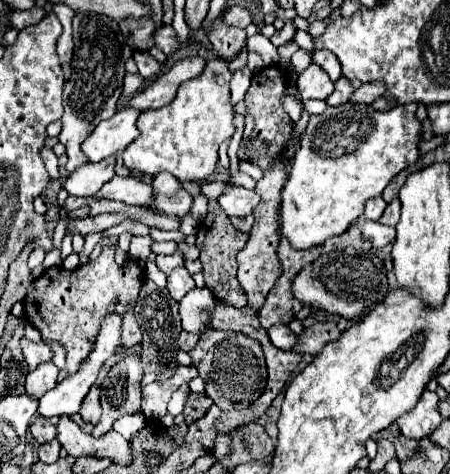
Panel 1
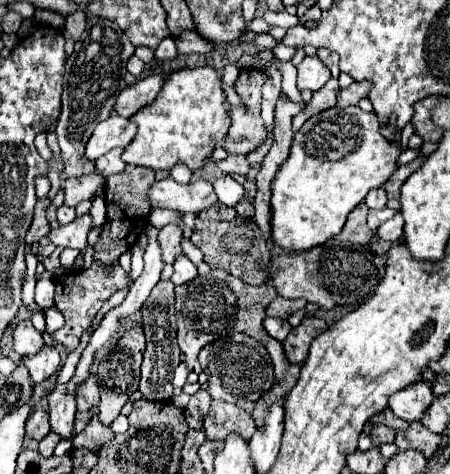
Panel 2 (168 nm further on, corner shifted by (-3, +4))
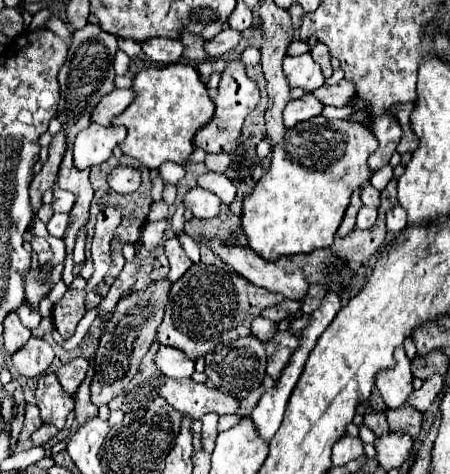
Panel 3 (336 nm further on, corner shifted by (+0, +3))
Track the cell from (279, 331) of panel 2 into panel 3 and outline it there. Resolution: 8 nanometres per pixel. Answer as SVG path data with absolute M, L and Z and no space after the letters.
M257 316L257 318L253 320L253 324L251 324L251 334L253 334L255 338L259 338L261 342L267 342L269 338L273 338L275 332L277 332L277 324L271 322L271 320L265 320L265 318L261 318L261 316Z

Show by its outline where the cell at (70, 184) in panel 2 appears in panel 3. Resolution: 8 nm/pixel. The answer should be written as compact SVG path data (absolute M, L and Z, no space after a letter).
M53 188L53 202L51 202L51 208L53 212L69 212L73 208L73 200L75 196L67 190L61 190L61 188Z

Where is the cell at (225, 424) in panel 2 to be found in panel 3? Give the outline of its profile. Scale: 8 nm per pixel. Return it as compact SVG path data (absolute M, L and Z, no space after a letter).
M165 376L163 386L159 388L159 396L165 398L181 414L189 414L195 420L203 418L207 412L233 414L239 408L235 398L221 394L217 388L207 388L193 378L175 380Z

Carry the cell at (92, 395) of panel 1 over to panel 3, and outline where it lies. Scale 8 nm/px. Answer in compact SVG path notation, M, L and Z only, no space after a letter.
M73 358L71 362L67 362L67 364L63 364L55 370L55 374L57 374L61 386L65 388L65 392L69 392L69 394L77 392L79 384L85 378L87 366L89 366L89 362L85 358Z

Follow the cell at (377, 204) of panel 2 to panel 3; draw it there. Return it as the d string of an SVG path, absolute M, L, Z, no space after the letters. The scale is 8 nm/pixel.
M369 184L363 188L361 192L361 200L365 206L373 206L373 208L379 208L379 192Z

